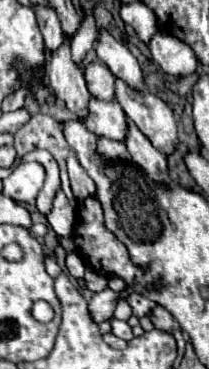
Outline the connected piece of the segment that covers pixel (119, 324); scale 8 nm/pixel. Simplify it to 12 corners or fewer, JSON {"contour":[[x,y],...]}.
{"contour":[[111,319],[113,335],[131,341],[133,333],[127,321]]}

